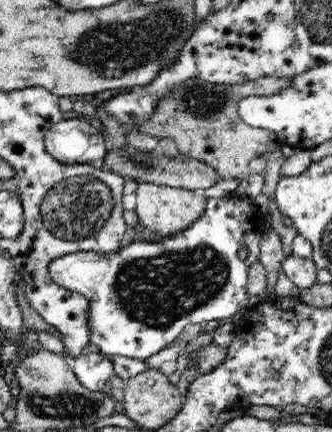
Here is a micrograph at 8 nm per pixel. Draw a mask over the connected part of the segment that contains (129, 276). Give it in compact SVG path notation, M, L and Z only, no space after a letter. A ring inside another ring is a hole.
M224 196L222 198L208 197L206 200L206 210L203 210L202 216L196 218L190 226L186 226L183 232L169 235L168 237L162 237L162 240L146 242L144 240L137 240L130 242L128 246L122 246L118 251L112 253L98 253L98 252L85 252L65 254L60 258L54 259L49 264L50 276L54 279L54 282L60 287L73 290L86 297L90 310L86 314L86 321L88 321L88 327L90 327L90 340L92 345L96 346L100 352L104 355L114 356L115 359L120 360L123 357L131 359L138 359L144 361L144 358L152 356L160 352L163 348L166 348L168 342L172 342L174 338L180 336L180 332L184 330L186 324L201 324L210 322L213 320L226 321L237 320L241 317L244 308L248 305L248 290L246 284L248 284L249 268L254 262L259 262L258 256L260 254L260 242L265 234L263 224L262 213L256 207L256 205L246 204L246 200L240 200L240 198L231 198L230 196ZM242 248L248 250L246 258L241 259L238 253Z

